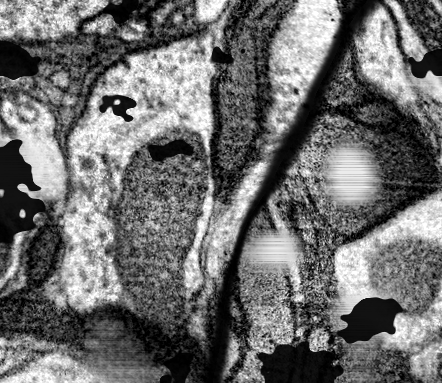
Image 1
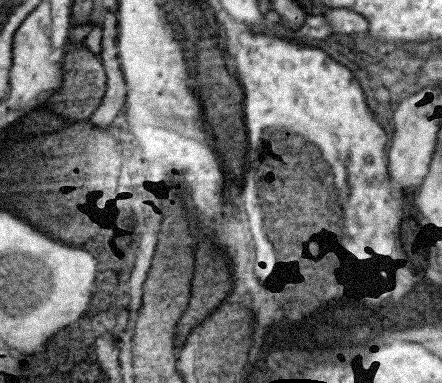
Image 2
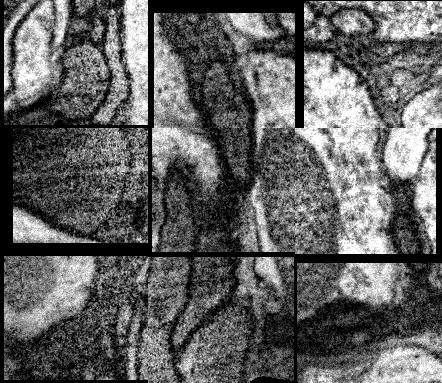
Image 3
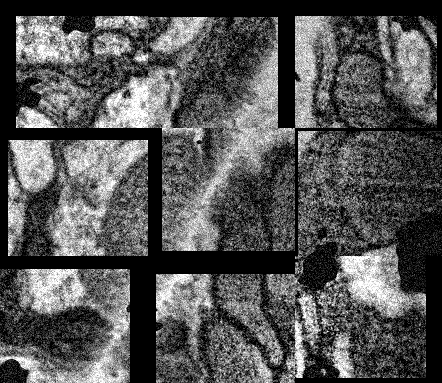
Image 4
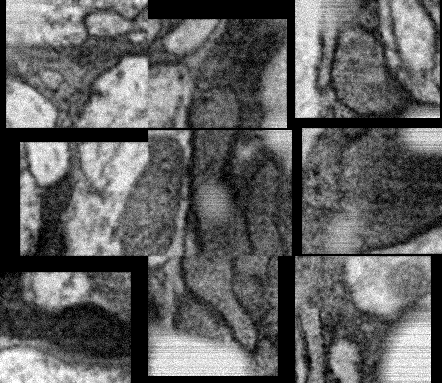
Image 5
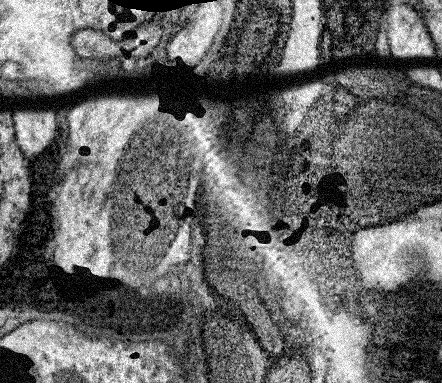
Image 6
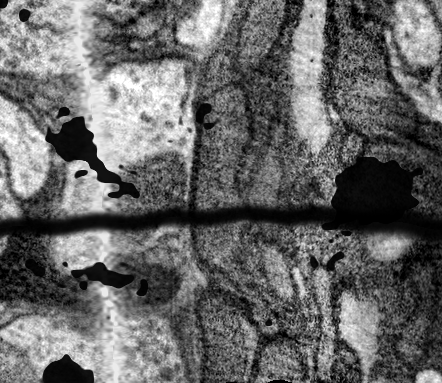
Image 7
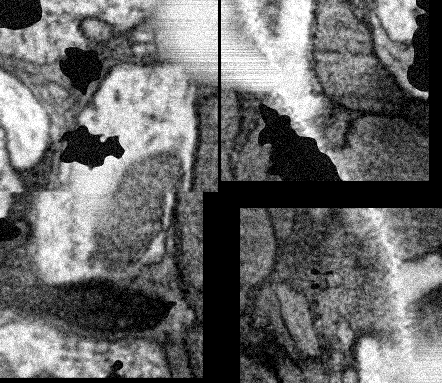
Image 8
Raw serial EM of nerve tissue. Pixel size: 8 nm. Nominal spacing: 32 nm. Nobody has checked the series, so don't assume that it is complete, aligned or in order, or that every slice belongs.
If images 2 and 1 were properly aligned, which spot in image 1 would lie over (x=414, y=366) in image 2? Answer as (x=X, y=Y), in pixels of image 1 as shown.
(x=38, y=371)

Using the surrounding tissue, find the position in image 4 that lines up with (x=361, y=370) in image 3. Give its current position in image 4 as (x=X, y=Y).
(x=63, y=382)

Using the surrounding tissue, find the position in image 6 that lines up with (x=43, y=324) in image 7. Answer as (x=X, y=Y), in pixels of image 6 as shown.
(x=49, y=327)

